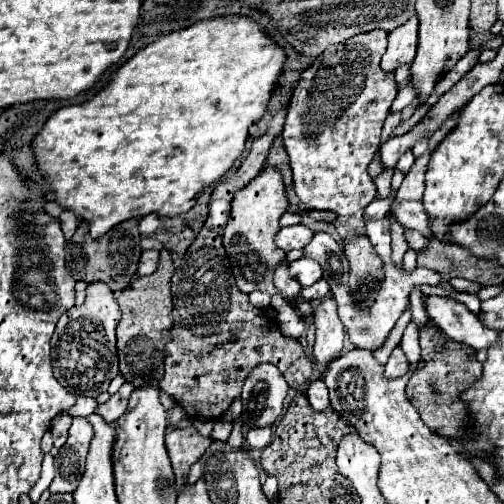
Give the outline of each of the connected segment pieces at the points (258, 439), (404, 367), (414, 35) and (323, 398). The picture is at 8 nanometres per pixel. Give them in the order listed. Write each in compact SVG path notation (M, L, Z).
M272 425L250 429L246 435L246 445L250 449L264 449L270 443L270 437L272 437Z
M396 347L396 349L392 351L388 363L386 363L386 371L384 371L384 375L390 377L390 379L394 379L394 377L402 377L408 369L410 369L410 363L408 363L404 351L402 351L400 347Z
M410 17L406 23L388 33L388 49L382 57L382 69L394 71L404 63L414 61L418 45L418 17Z
M314 379L314 381L308 383L308 387L306 387L306 397L308 397L310 405L312 405L314 409L318 409L318 411L330 407L328 389L326 389L326 385L324 385L322 379Z

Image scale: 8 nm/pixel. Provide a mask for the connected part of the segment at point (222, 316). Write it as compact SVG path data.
M266 133L256 137L240 169L230 179L216 185L210 197L208 219L172 275L172 315L176 325L172 341L166 345L166 375L160 381L160 389L166 391L192 417L214 419L226 413L230 403L240 395L246 373L262 361L274 363L292 389L302 391L312 375L312 363L300 341L282 335L276 321L270 323L266 311L252 307L248 295L236 287L230 261L222 245L222 229L230 215L232 195L236 189L246 185L250 177L260 173L272 143L274 135Z

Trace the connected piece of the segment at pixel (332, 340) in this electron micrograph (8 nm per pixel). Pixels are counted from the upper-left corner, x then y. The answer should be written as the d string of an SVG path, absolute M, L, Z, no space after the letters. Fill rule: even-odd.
M322 299L314 307L312 317L314 317L314 325L316 325L314 357L316 357L316 365L320 369L324 369L342 351L344 325L336 313L336 301L334 299Z

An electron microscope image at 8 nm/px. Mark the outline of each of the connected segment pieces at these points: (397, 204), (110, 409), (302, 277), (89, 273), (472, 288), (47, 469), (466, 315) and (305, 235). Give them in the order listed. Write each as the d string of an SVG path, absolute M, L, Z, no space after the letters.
M392 199L388 215L392 215L402 227L418 229L418 231L424 233L428 239L432 239L430 225L428 225L430 219L426 217L424 207L422 207L420 201L396 201L396 199Z
M124 383L120 387L118 393L114 393L104 405L98 405L96 407L96 413L104 419L104 421L116 421L128 407L128 399L130 399L130 393L134 391L134 387L130 383Z
M302 257L294 263L290 263L290 273L294 273L294 277L300 281L302 287L310 287L322 279L320 263L316 259L308 259L308 257Z
M138 219L124 221L108 231L100 239L92 239L88 233L88 225L82 221L66 245L66 269L76 281L96 283L102 281L110 287L110 291L122 291L130 287L134 279L138 279L138 261L140 261L140 233L138 233Z
M452 279L450 285L452 285L454 291L458 291L458 293L478 293L478 289L480 289L480 285L476 285L476 283L472 283L472 281L466 281L466 279Z
M48 453L46 457L44 457L44 463L42 463L42 475L40 475L40 481L32 487L32 491L30 491L30 499L36 503L38 499L40 499L40 495L50 487L50 483L52 483L52 479L54 479L54 465L52 465L54 461L52 461L52 455Z
M426 295L424 307L428 317L444 331L446 337L464 343L472 349L488 349L496 339L498 331L486 329L480 319L466 309L466 305L438 297L438 295Z
M292 225L292 227L282 227L278 237L276 237L276 245L280 249L284 249L286 253L292 249L302 249L310 243L310 239L314 237L314 231L310 231L304 225Z

